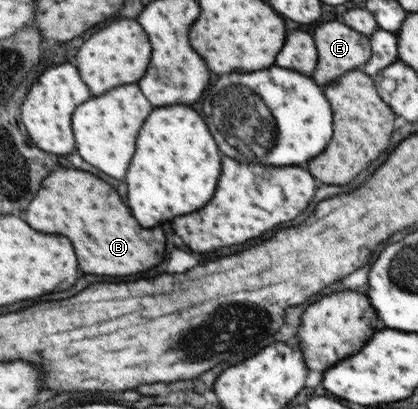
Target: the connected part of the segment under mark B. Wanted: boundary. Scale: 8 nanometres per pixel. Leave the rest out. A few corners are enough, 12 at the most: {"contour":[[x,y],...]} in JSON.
{"contour":[[58,169],[24,217],[66,235],[84,273],[134,275],[166,255],[116,189]]}

